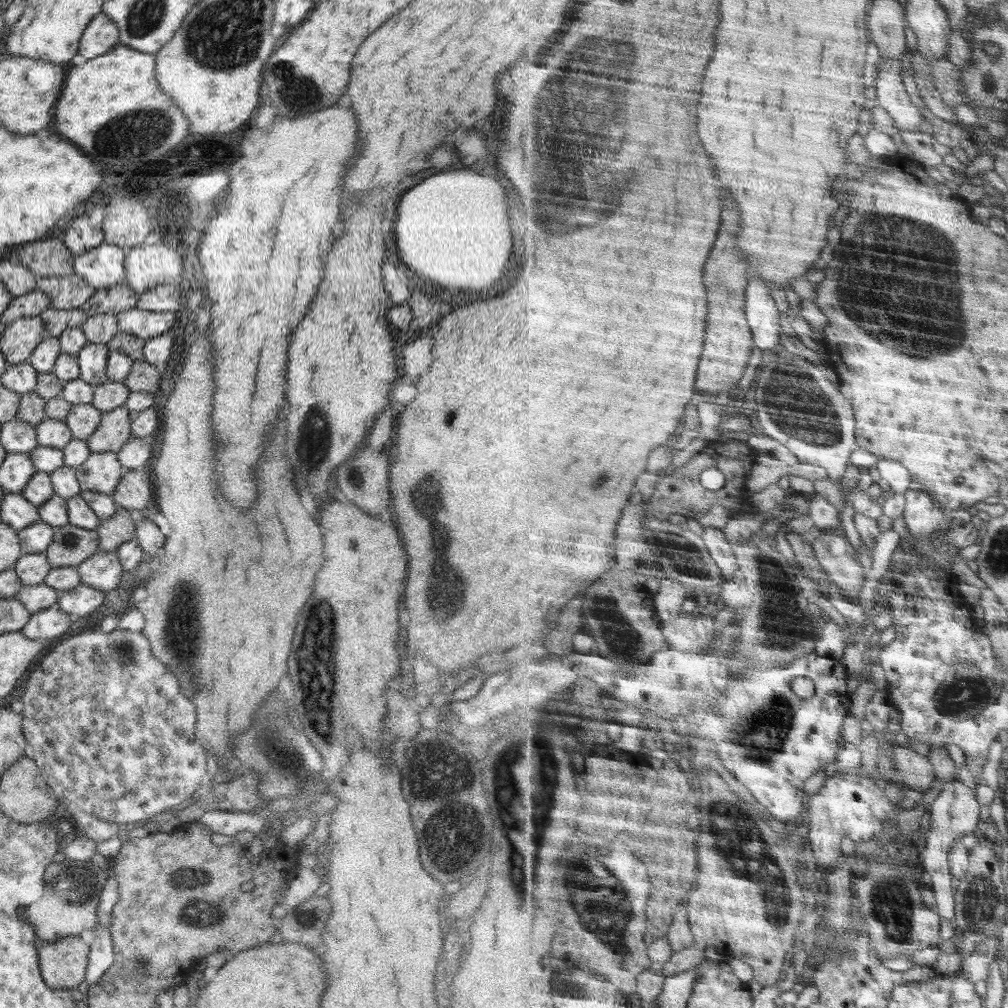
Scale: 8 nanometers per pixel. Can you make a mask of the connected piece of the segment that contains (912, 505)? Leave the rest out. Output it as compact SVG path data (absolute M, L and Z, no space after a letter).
M910 489L907 493L907 509L905 520L910 529L910 535L918 543L921 554L926 554L929 560L939 566L950 566L960 559L960 550L981 543L983 530L978 530L972 522L969 508L948 510L943 508L930 492Z

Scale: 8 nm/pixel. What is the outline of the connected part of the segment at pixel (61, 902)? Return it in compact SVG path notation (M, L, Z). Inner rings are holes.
M64 859L59 863L50 863L44 878L42 896L26 907L24 916L38 938L55 943L67 936L80 935L84 930L93 929L97 925L97 904L103 888L98 878L105 880L105 869L94 865L91 860Z

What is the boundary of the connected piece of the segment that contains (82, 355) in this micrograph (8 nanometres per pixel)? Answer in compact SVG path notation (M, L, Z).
M88 343L77 354L79 379L97 386L109 380L106 369L108 362L107 345Z

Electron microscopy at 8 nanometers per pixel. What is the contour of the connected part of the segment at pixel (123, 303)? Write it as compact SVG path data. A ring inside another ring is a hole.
M120 283L107 289L96 289L95 293L79 306L89 317L108 313L117 315L136 306L139 295L126 283Z

